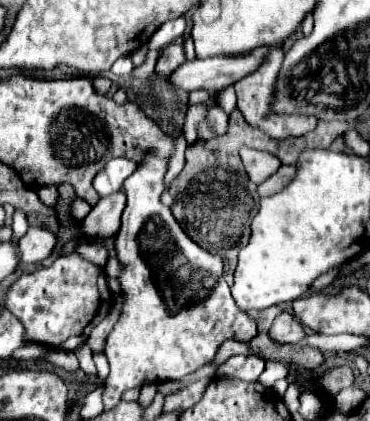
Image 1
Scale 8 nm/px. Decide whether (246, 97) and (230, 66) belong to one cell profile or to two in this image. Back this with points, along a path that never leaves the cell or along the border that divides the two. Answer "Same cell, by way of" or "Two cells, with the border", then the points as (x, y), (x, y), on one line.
Two cells, with the border (233, 85), (262, 65), (271, 46)

